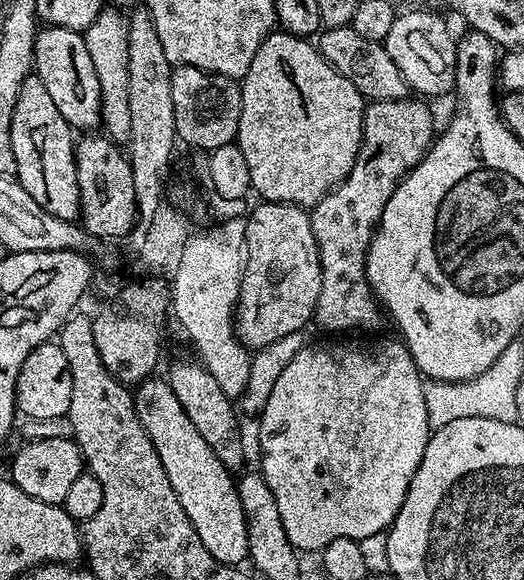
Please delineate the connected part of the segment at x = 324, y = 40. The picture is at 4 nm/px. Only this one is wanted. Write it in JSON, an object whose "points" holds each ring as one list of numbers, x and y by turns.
{"points":[[351,26,344,28,325,28,319,36,319,47,323,58,347,82,359,90,366,101,374,100,404,100,410,95,411,89,406,84,399,66,391,62,391,54,387,54,382,42,371,42,371,38,363,38,355,34]]}

